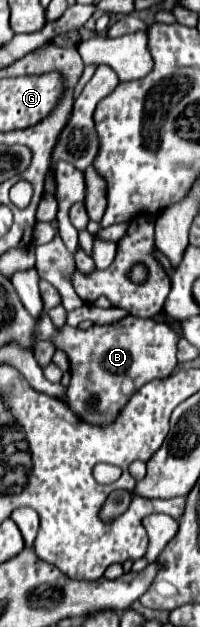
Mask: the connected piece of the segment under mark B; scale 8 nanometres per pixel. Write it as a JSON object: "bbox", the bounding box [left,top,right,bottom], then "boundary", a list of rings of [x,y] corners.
{"bbox":[34,312,180,424],"boundary":[[[46,312],[36,318],[34,340],[38,340],[38,336],[52,340],[56,348],[68,354],[72,380],[66,390],[66,400],[84,422],[92,424],[108,424],[128,402],[128,396],[122,392],[126,378],[140,388],[154,378],[170,376],[176,368],[176,342],[180,338],[168,324],[158,324],[136,316],[126,316],[114,324],[92,326],[88,330],[64,326],[62,332],[56,332]]]}

